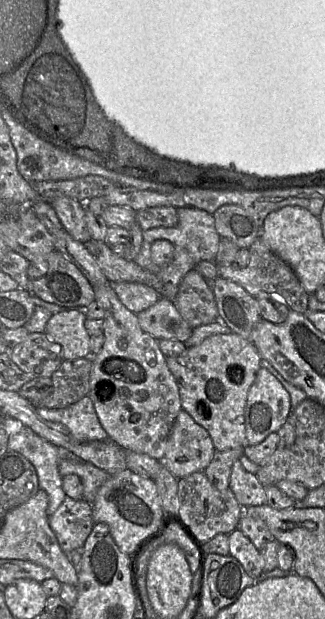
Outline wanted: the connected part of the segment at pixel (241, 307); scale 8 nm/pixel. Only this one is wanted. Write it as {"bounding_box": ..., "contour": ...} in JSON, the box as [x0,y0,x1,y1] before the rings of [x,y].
{"bounding_box":[212,276,262,339],"contour":[[[218,276],[212,287],[219,317],[230,330],[250,339],[253,328],[262,319],[258,299],[239,284]]]}

